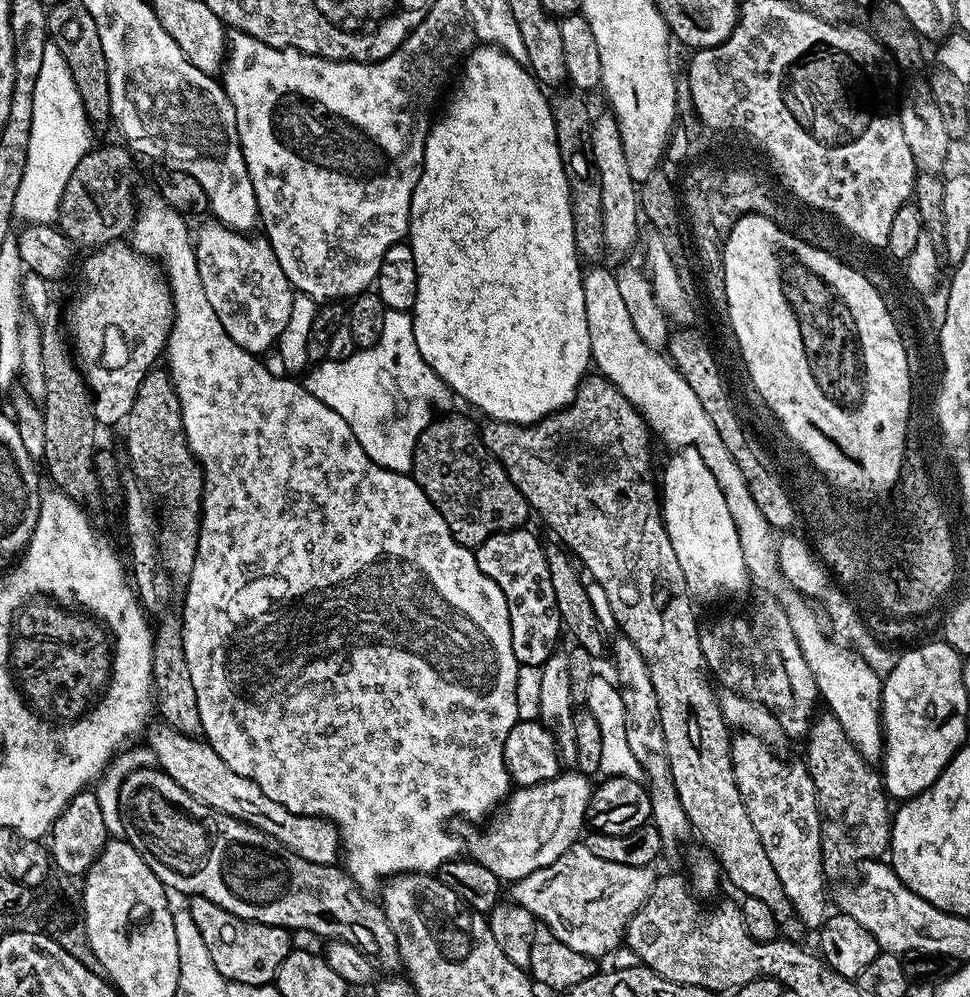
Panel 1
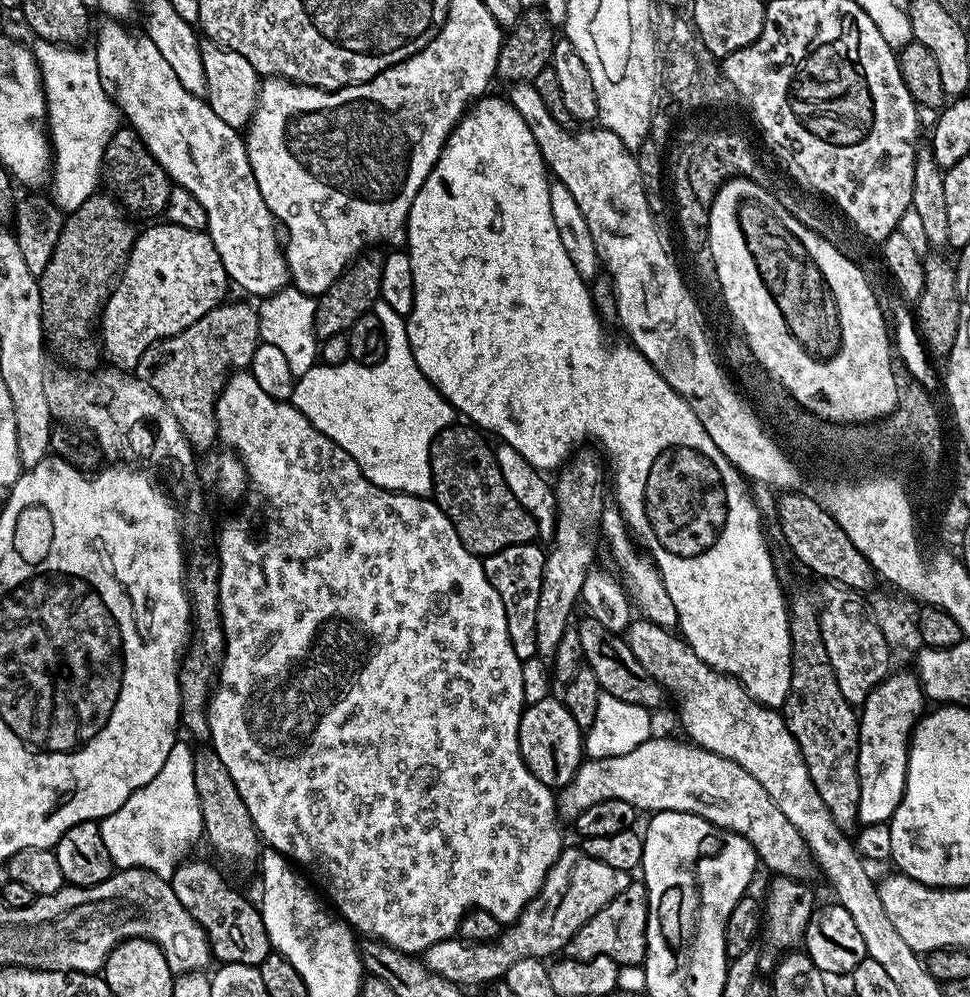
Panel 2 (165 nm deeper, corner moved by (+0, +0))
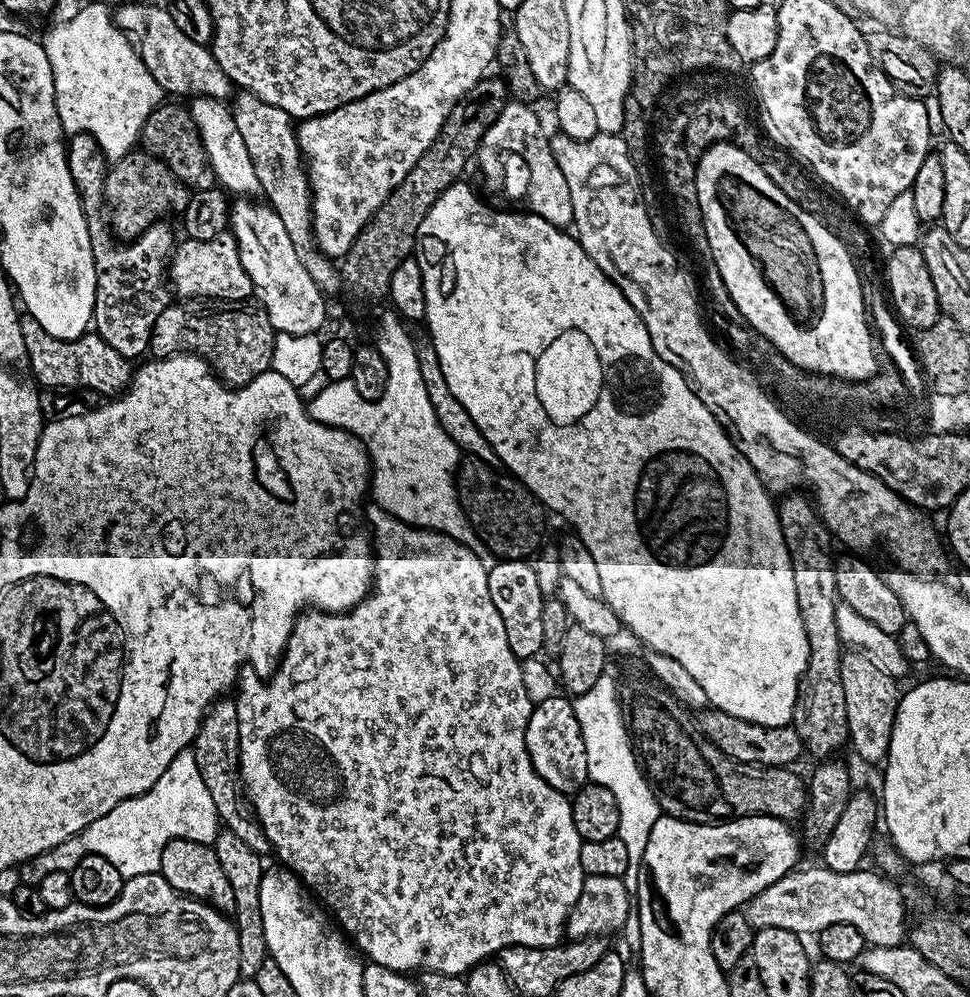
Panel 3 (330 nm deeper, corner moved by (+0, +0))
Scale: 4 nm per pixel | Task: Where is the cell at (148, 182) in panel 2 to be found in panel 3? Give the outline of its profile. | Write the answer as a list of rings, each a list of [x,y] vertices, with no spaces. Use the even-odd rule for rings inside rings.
[[[162,102],[150,114],[150,118],[146,118],[146,122],[140,131],[139,147],[143,151],[150,153],[151,156],[159,156],[161,160],[164,160],[166,166],[170,166],[172,173],[188,189],[210,190],[211,188],[217,187],[218,181],[216,175],[210,166],[208,155],[202,146],[198,130],[192,121],[191,111],[185,105],[184,108],[180,105],[183,103],[168,103]]]

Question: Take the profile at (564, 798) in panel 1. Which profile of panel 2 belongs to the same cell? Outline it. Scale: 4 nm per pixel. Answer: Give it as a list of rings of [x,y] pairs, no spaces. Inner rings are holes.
[[[650,738],[634,750],[630,750],[621,756],[607,756],[601,760],[585,759],[580,768],[574,774],[571,782],[558,792],[558,812],[565,821],[574,822],[582,814],[582,810],[590,810],[594,802],[606,802],[607,800],[621,800],[630,802],[641,813],[653,812],[685,812],[706,818],[719,828],[725,828],[731,832],[742,834],[754,846],[759,863],[764,864],[772,871],[772,874],[791,876],[793,878],[807,877],[808,862],[810,864],[810,851],[804,843],[802,834],[794,830],[790,818],[778,810],[776,803],[762,790],[762,782],[754,778],[747,770],[742,770],[738,762],[730,758],[722,758],[718,754],[699,748],[697,744],[680,740],[656,740]]]

